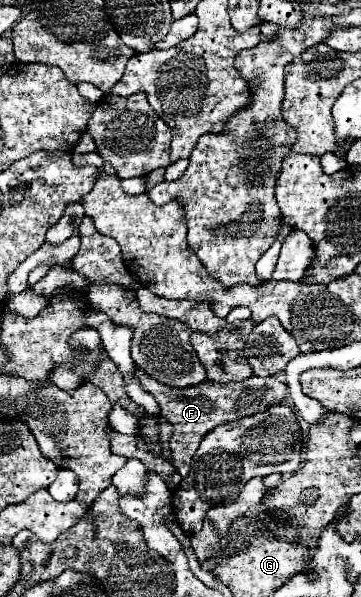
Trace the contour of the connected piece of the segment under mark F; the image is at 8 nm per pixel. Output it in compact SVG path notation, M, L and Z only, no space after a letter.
M136 370L136 376L142 380L142 386L156 398L160 406L160 414L174 426L174 434L170 438L170 448L172 448L172 458L174 458L174 468L180 472L182 478L190 472L190 460L200 444L200 440L214 430L220 424L240 420L244 416L252 416L256 412L264 412L274 404L284 402L284 396L288 392L288 386L282 384L276 376L250 376L238 384L224 384L224 386L188 386L188 388L172 388L166 384L160 384L158 380L152 380L146 376L142 370Z

